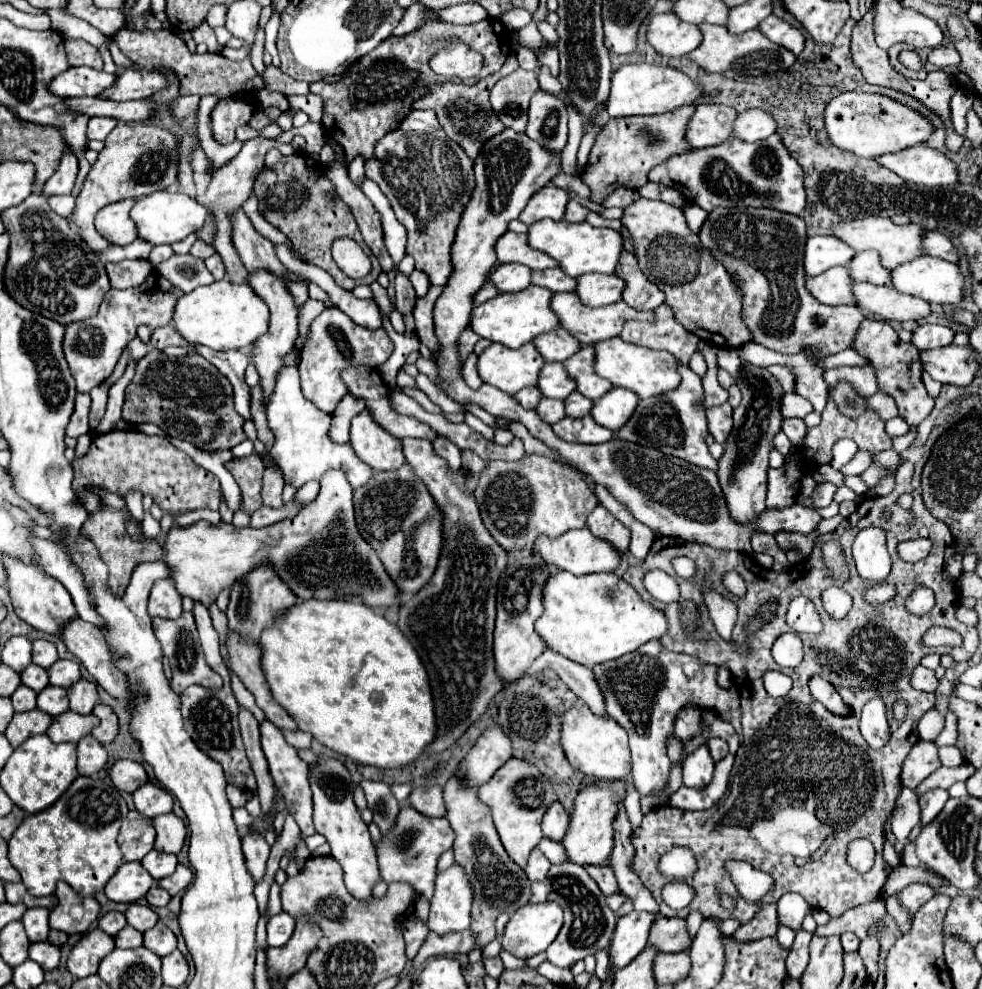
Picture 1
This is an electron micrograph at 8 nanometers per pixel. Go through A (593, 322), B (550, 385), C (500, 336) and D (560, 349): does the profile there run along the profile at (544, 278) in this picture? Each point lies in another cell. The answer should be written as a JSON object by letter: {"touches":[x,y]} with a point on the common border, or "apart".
{"A":{"touches":[564,291]},"B":"apart","C":{"touches":[543,287]},"D":"apart"}

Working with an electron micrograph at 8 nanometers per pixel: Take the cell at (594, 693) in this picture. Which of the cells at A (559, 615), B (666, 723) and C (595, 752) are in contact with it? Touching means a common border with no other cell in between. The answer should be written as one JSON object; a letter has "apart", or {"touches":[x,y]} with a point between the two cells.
{"A":{"touches":[581,664]},"B":{"touches":[601,690]},"C":{"touches":[591,710]}}

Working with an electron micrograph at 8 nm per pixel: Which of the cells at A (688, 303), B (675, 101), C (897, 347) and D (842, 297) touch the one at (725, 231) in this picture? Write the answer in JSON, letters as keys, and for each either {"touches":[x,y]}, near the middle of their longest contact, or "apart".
{"A":{"touches":[733,281]},"B":"apart","C":{"touches":[856,332]},"D":{"touches":[823,302]}}

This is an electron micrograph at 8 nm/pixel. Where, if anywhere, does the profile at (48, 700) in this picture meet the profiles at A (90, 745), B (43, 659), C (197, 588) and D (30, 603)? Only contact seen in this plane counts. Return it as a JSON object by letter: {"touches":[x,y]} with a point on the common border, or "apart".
{"A":"apart","B":"apart","C":"apart","D":"apart"}

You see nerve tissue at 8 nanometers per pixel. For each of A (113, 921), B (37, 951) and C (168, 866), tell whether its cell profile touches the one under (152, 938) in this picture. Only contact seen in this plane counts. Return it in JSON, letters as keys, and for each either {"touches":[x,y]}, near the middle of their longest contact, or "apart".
{"A":"apart","B":"apart","C":"apart"}

